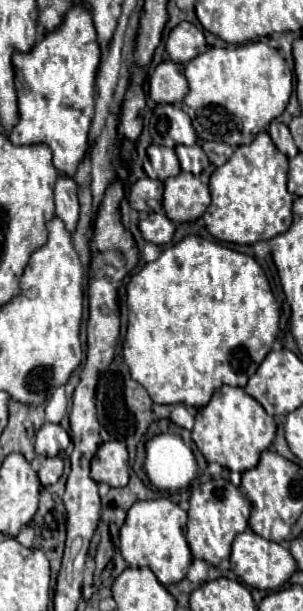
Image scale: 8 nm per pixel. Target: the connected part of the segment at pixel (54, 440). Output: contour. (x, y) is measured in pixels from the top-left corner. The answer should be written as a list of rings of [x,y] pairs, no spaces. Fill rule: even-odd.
[[[46,422],[36,434],[36,454],[38,456],[58,456],[70,444],[68,432],[60,424]]]

